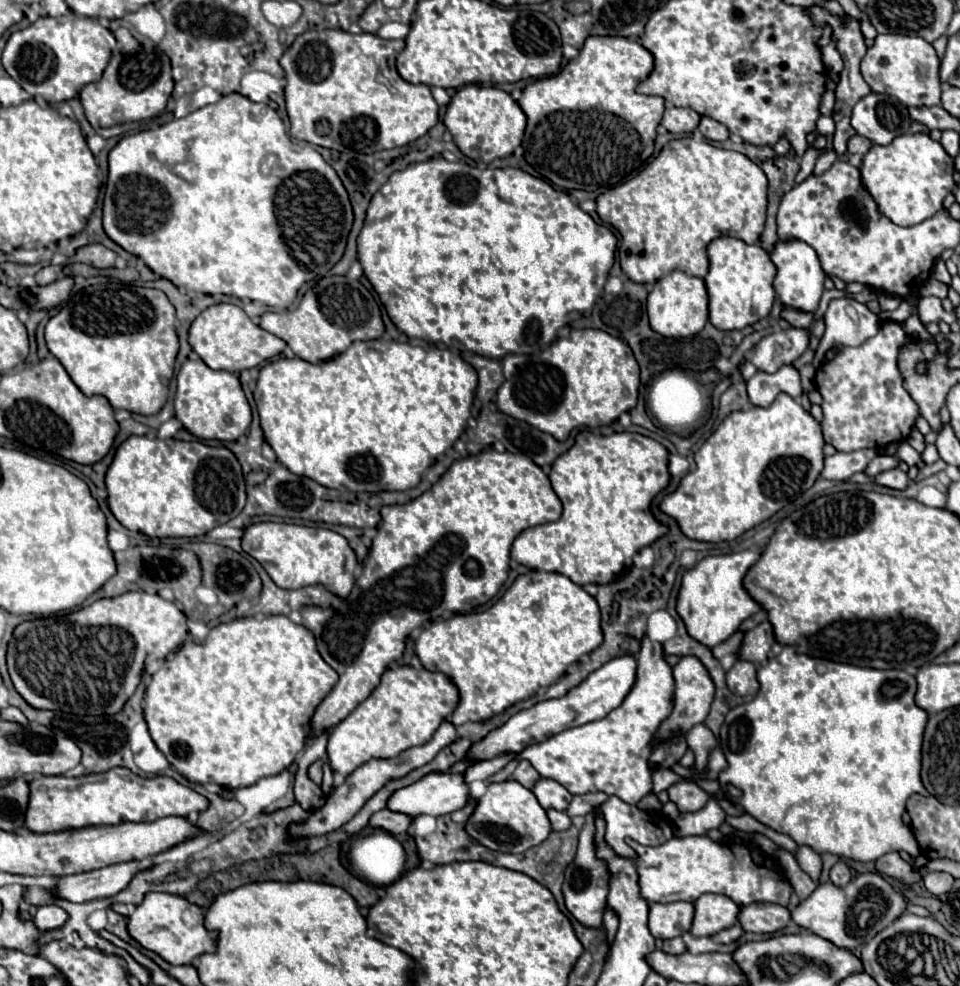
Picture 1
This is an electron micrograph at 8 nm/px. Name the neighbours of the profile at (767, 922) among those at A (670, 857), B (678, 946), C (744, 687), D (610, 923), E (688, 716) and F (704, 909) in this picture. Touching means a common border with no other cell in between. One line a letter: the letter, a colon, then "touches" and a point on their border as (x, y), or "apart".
A: touches (765, 901)
B: apart
C: apart
D: apart
E: apart
F: touches (737, 914)

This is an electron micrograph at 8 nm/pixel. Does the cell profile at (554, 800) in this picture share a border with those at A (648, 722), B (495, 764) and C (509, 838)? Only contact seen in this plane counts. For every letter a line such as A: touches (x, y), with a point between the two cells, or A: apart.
A: touches (559, 783)
B: apart
C: touches (537, 800)

